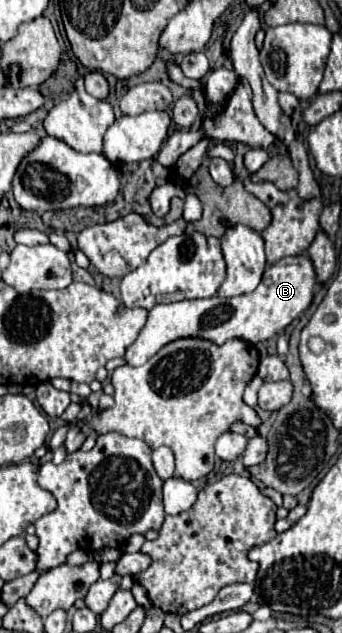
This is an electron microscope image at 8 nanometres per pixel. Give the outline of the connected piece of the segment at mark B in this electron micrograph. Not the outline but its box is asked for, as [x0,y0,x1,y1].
[124,256,316,366]

